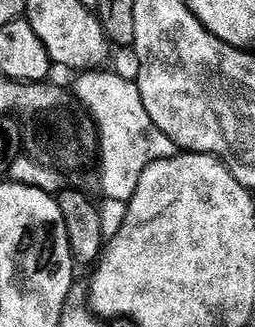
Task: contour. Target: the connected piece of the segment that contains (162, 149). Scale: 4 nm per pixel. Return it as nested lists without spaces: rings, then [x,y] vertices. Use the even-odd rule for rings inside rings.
[[[98,69],[81,72],[75,78],[77,81],[72,91],[98,128],[102,189],[110,200],[128,205],[135,196],[143,169],[157,160],[171,159],[178,154],[178,148],[148,116],[137,82],[104,72]]]

